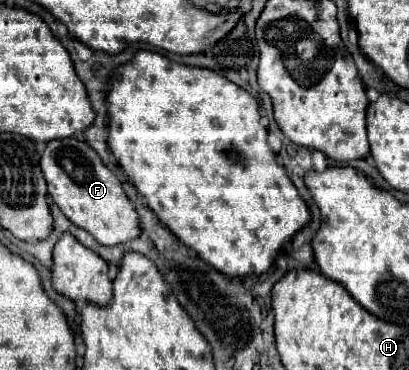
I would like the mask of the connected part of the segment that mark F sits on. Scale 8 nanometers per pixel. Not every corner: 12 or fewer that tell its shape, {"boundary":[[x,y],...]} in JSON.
{"boundary":[[81,138],[51,140],[51,200],[97,242],[139,234],[121,182]]}

